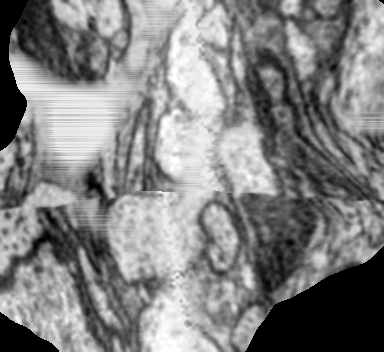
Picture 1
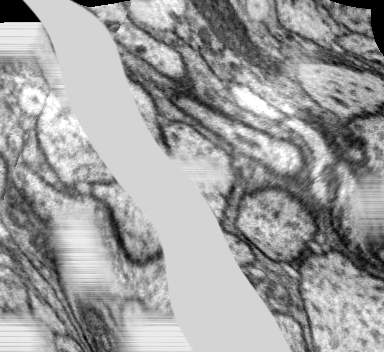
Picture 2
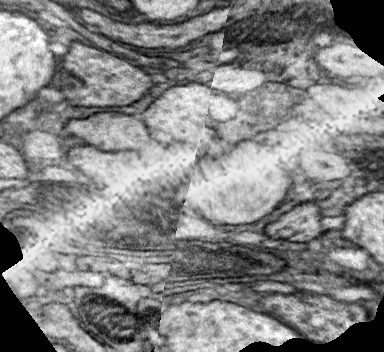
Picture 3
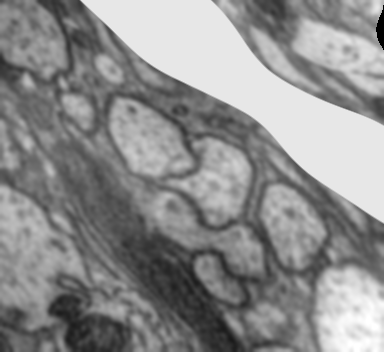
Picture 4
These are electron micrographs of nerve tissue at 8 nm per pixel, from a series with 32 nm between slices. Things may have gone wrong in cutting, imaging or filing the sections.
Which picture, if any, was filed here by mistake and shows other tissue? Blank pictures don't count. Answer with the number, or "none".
none

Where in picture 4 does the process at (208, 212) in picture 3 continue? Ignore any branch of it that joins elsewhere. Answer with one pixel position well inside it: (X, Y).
(152, 142)

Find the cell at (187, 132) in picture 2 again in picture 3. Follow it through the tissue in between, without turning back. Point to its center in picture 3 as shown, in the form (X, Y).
(179, 113)

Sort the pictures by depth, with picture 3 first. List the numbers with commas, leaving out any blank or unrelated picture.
3, 4, 1, 2

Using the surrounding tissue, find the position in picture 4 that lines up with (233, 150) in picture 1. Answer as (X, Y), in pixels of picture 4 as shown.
(166, 203)

